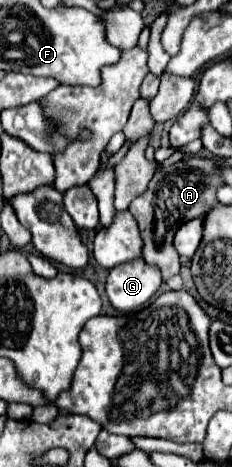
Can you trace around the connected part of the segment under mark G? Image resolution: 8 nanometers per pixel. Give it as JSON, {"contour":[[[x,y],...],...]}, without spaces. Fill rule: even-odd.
{"contour":[[[136,259],[130,263],[122,263],[110,271],[108,281],[106,281],[106,293],[108,293],[108,299],[116,311],[136,313],[152,301],[152,297],[158,293],[160,285],[162,285],[162,277],[160,277],[158,267],[148,265],[144,259]]]}

